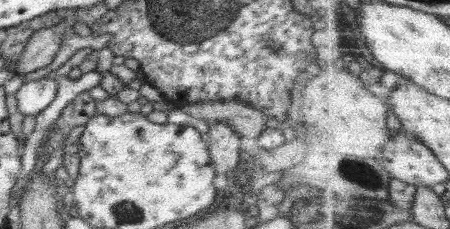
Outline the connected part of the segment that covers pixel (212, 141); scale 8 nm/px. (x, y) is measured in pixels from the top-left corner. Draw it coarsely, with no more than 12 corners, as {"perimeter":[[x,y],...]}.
{"perimeter":[[227,122],[205,139],[217,176],[241,162],[242,136]]}

